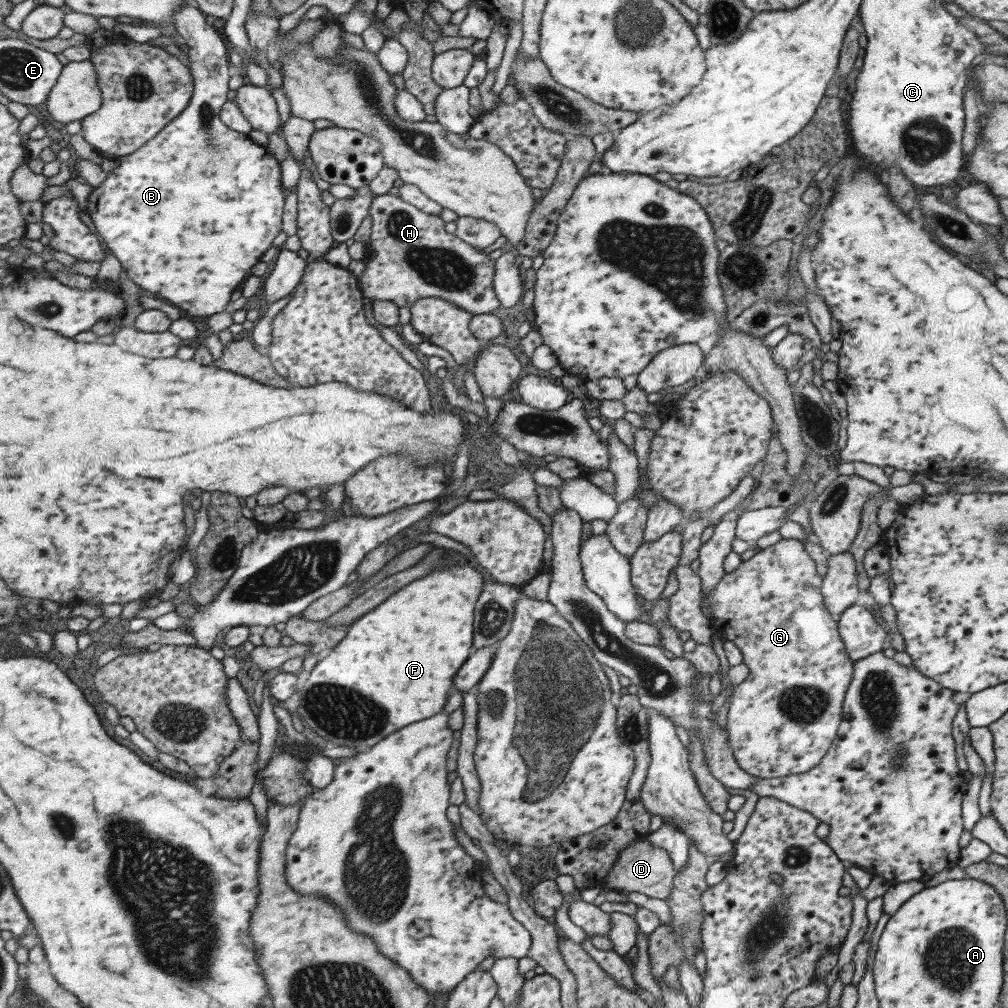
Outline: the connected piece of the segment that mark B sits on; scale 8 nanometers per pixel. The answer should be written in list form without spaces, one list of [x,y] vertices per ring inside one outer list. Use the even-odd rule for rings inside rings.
[[[186,3],[174,16],[180,37],[188,45],[188,60],[190,61],[191,74],[194,77],[195,90],[194,96],[190,100],[190,105],[175,120],[172,120],[157,137],[152,138],[147,145],[143,145],[141,149],[132,155],[120,158],[118,169],[108,173],[107,180],[102,186],[97,187],[90,193],[86,217],[95,233],[100,236],[104,245],[119,259],[123,269],[128,274],[127,276],[138,287],[146,289],[150,295],[187,311],[191,316],[209,317],[213,316],[213,314],[223,312],[228,304],[231,305],[229,301],[231,300],[231,296],[233,296],[233,292],[239,286],[242,286],[245,278],[261,262],[263,254],[271,248],[271,244],[279,236],[279,232],[284,231],[287,192],[285,189],[281,190],[281,180],[283,180],[281,178],[281,162],[267,150],[267,147],[252,142],[247,137],[247,134],[231,130],[231,127],[228,127],[227,123],[223,122],[221,118],[224,104],[230,101],[230,80],[234,69],[230,62],[230,57],[227,58],[227,44],[223,42],[223,38],[219,36],[219,32],[205,20],[205,16],[203,16],[201,11],[200,8],[197,9],[195,6]]]

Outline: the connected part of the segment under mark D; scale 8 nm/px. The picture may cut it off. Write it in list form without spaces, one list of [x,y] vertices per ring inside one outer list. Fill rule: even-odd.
[[[647,837],[635,839],[615,860],[604,878],[604,887],[626,892],[640,892],[649,898],[658,898],[665,901],[672,887],[675,876],[674,866],[667,852],[655,848],[647,842]]]

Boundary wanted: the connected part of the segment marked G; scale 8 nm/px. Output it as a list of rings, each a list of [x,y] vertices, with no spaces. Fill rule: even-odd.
[[[779,538],[775,544],[762,548],[749,559],[741,561],[735,570],[725,573],[717,581],[717,584],[712,586],[706,596],[708,610],[712,616],[710,627],[714,632],[722,634],[724,640],[733,641],[733,644],[741,652],[743,664],[747,666],[747,677],[732,687],[731,699],[727,709],[722,714],[722,720],[733,759],[743,772],[755,777],[755,779],[784,778],[811,770],[819,764],[823,755],[827,753],[835,737],[837,727],[839,727],[842,702],[846,688],[852,679],[853,665],[839,636],[836,620],[825,608],[823,595],[820,593],[821,583],[822,578],[815,571],[815,563],[803,549],[802,542],[797,539]]]

